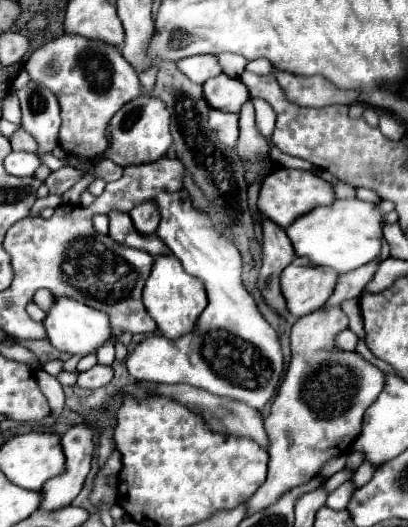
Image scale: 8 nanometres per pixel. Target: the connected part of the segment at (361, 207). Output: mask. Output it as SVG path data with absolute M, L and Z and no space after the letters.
M353 197L353 199L337 199L329 207L315 207L309 213L295 219L295 223L291 223L285 231L293 243L297 257L307 257L311 261L311 265L315 265L315 267L329 267L337 273L349 273L381 253L381 235L383 235L381 233L381 229L383 229L381 219L383 219L383 213L377 211L375 203L367 203L367 201Z

